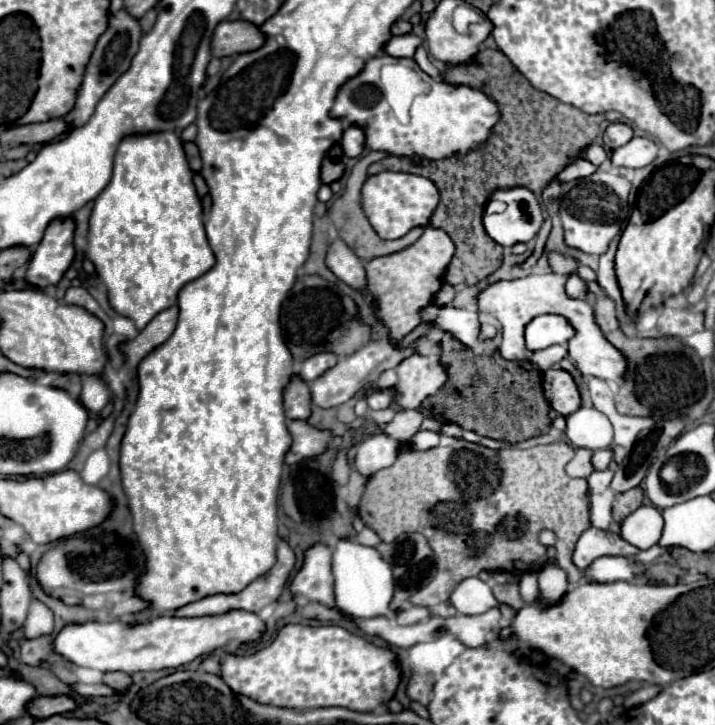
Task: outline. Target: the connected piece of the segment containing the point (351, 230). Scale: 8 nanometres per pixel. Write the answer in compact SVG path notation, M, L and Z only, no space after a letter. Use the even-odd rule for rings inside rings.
M370 151L368 155L360 157L358 163L354 165L350 177L348 177L348 185L346 185L344 195L340 195L340 197L332 203L332 207L328 209L328 217L332 219L334 227L338 229L340 239L344 239L346 245L358 245L358 255L360 255L360 259L374 259L374 257L382 257L382 255L396 253L396 251L400 251L400 249L412 245L412 243L422 235L422 229L416 227L416 229L412 229L410 233L406 233L404 237L400 237L400 239L384 241L384 239L380 239L378 233L372 229L370 221L366 219L366 215L364 215L364 211L362 211L362 205L360 205L360 191L362 191L364 181L368 179L368 167L370 167L374 161L380 161L380 159L384 159L384 157L388 157L388 153L384 153L384 151Z

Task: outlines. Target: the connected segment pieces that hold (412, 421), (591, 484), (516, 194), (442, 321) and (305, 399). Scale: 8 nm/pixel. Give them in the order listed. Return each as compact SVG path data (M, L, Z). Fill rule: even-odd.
M412 409L412 411L398 411L394 421L384 427L384 433L388 437L404 443L420 429L422 419L424 419L424 415L420 411L416 411L416 409Z
M594 471L588 477L588 489L590 493L606 493L610 489L614 473L612 471Z
M528 187L496 189L492 197L504 201L508 207L504 213L482 217L486 233L502 247L530 243L544 223L540 197Z
M430 305L422 311L424 321L434 323L438 329L452 333L460 343L474 349L480 345L480 319L476 311L470 309L456 309L452 305L436 307Z
M292 375L290 383L284 389L284 411L288 419L310 417L310 391L298 375Z

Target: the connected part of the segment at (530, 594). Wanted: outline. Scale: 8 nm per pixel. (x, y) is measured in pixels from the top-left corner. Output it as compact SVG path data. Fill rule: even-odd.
M528 571L522 575L522 581L520 581L520 593L524 597L526 603L534 601L536 599L536 593L538 593L538 583L536 583L536 573L534 571Z

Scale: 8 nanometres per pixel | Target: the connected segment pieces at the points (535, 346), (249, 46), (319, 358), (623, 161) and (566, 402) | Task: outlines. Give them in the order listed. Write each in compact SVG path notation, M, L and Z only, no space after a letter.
M562 315L534 317L524 329L526 347L530 351L540 351L552 345L566 345L572 335L574 329Z
M222 21L212 35L212 57L228 57L234 53L254 51L262 47L264 35L248 21Z
M316 353L312 357L308 357L304 363L302 363L302 369L300 369L300 377L310 383L314 381L316 377L320 377L324 371L328 371L332 365L336 365L336 355L334 353Z
M634 137L612 153L614 167L646 167L658 155L658 145L646 137Z
M560 367L544 371L544 395L550 401L550 407L564 417L580 407L580 395L574 379Z

